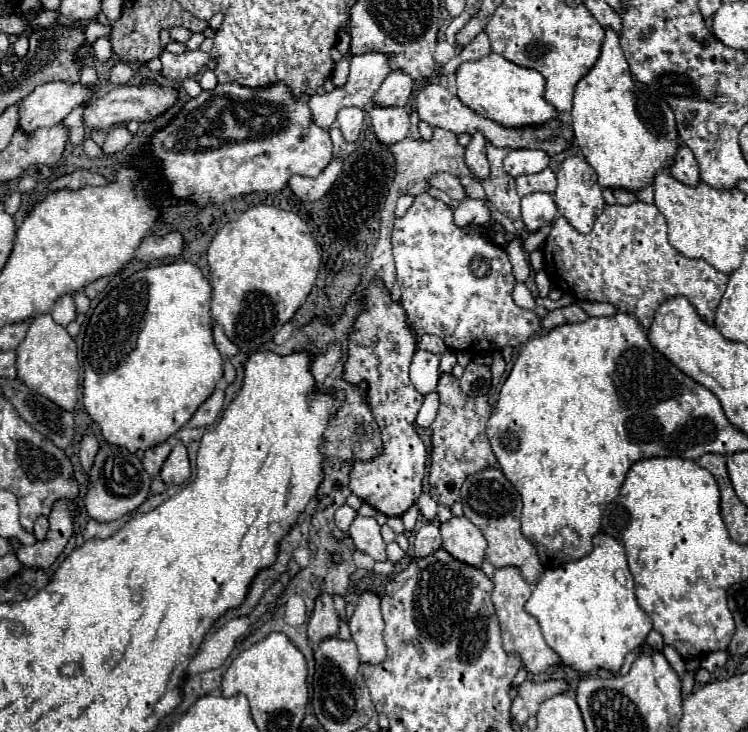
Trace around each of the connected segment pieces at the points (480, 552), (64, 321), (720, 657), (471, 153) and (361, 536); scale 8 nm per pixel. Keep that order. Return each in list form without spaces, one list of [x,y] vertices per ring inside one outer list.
[[[450,518],[448,522],[440,524],[442,534],[442,548],[452,554],[456,560],[480,568],[486,550],[486,538],[482,532],[466,518]]]
[[[70,294],[62,296],[62,298],[54,304],[50,316],[52,316],[60,326],[68,326],[68,324],[76,318],[76,310],[74,310],[74,300],[72,300],[72,296],[70,296]]]
[[[724,650],[724,652],[710,652],[710,654],[706,656],[706,670],[708,670],[708,672],[714,672],[716,668],[724,666],[728,658],[730,658],[730,654],[728,654],[726,650]]]
[[[476,132],[472,136],[472,142],[466,146],[466,164],[470,166],[476,178],[488,178],[488,160],[484,156],[484,144],[486,144],[484,134]]]
[[[356,516],[350,526],[350,536],[356,544],[356,550],[370,554],[376,562],[386,560],[386,544],[380,536],[380,524],[376,522],[376,518]]]

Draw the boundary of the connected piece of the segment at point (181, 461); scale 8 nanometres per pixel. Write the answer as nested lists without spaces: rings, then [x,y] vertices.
[[[176,442],[170,456],[166,458],[162,470],[160,470],[160,478],[166,484],[182,484],[190,478],[190,462],[188,462],[188,452],[184,448],[182,442]]]

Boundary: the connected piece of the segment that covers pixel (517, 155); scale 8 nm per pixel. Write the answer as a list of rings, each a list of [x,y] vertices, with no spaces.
[[[512,150],[504,160],[504,170],[510,176],[522,176],[522,174],[536,174],[544,170],[550,164],[550,156],[544,154],[544,150]]]

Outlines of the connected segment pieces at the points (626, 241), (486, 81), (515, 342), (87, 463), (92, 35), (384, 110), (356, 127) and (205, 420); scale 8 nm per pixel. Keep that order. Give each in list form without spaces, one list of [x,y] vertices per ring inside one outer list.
[[[634,202],[630,206],[606,206],[602,214],[596,218],[594,228],[590,234],[580,234],[576,232],[566,218],[556,218],[552,222],[552,230],[544,242],[542,248],[544,254],[544,272],[552,278],[552,284],[560,288],[564,294],[572,296],[574,300],[588,300],[588,302],[610,302],[616,306],[618,312],[632,314],[640,320],[640,324],[648,330],[654,312],[658,310],[660,304],[674,296],[684,296],[698,312],[698,316],[706,322],[714,322],[714,312],[722,300],[722,294],[728,284],[728,276],[712,268],[704,260],[690,260],[682,256],[678,250],[674,250],[668,242],[668,228],[666,228],[666,218],[654,204],[644,204],[644,202]]]
[[[490,54],[476,62],[464,62],[456,70],[456,84],[458,84],[458,98],[472,108],[476,114],[498,122],[500,126],[508,128],[522,128],[522,126],[540,126],[548,120],[558,120],[558,110],[544,100],[546,78],[534,70],[524,68],[514,62],[508,62],[500,54]]]
[[[428,192],[414,196],[414,204],[408,208],[406,216],[396,218],[392,232],[392,246],[398,270],[398,284],[402,288],[402,306],[408,324],[416,334],[432,334],[444,340],[448,350],[480,354],[496,352],[506,346],[520,346],[542,330],[540,318],[534,310],[524,310],[512,300],[514,274],[508,254],[494,242],[482,236],[464,234],[452,218],[450,206],[432,198]]]
[[[86,434],[86,436],[80,440],[80,462],[82,462],[82,468],[84,468],[86,472],[90,470],[98,448],[100,448],[100,444],[98,444],[98,440],[96,440],[94,434]]]
[[[92,22],[88,28],[86,28],[86,36],[88,36],[88,42],[92,44],[98,36],[104,36],[104,34],[110,34],[110,26],[104,26],[100,22]]]
[[[372,106],[370,122],[374,126],[374,134],[382,144],[396,144],[406,138],[410,130],[408,112],[398,106]]]
[[[342,108],[338,112],[338,124],[346,142],[356,142],[362,130],[364,112],[360,108]]]
[[[216,390],[192,416],[192,420],[188,422],[192,428],[200,428],[200,426],[210,426],[222,412],[222,404],[224,404],[224,392]]]

